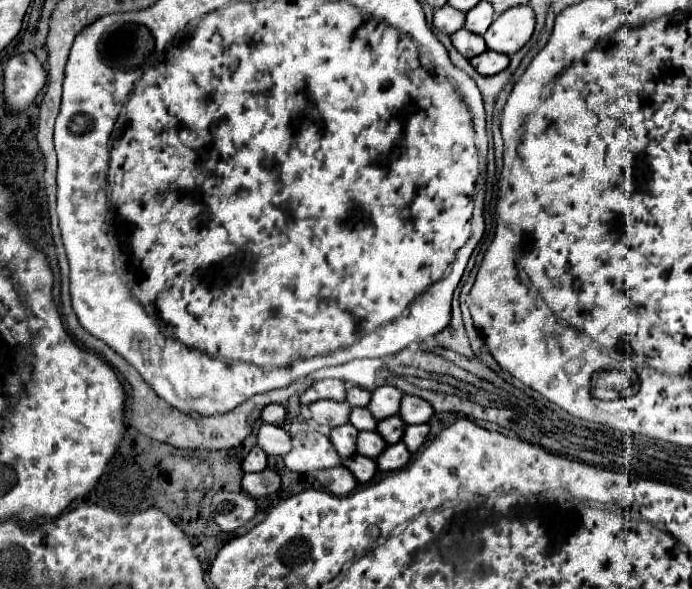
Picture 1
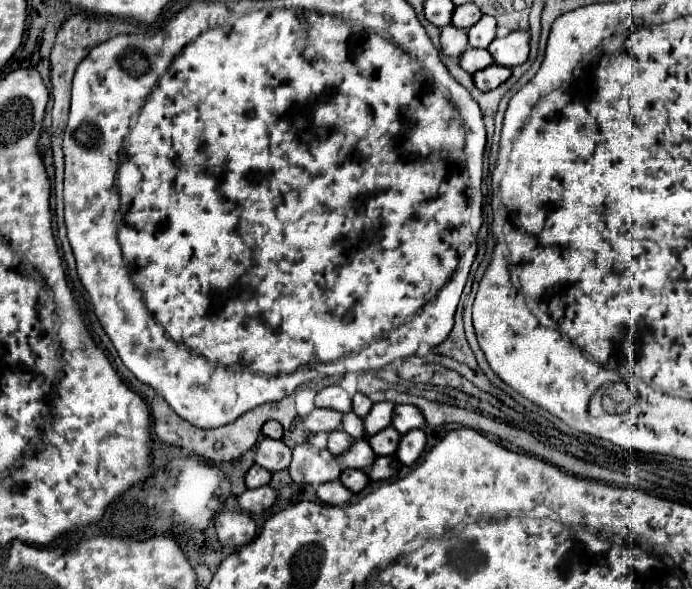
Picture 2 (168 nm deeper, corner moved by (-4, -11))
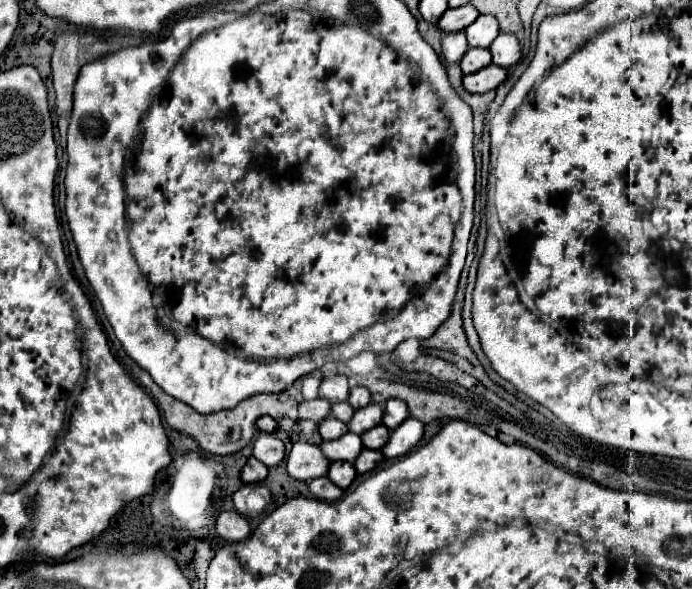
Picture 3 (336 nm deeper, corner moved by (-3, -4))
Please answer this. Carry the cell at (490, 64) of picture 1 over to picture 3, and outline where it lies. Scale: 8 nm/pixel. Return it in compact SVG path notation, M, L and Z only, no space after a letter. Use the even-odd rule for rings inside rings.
M488 65L476 73L464 75L464 89L468 93L488 93L496 89L506 79L506 69L498 65Z

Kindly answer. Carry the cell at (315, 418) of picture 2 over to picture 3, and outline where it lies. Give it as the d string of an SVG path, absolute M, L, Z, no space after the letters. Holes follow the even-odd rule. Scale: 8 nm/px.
M312 399L312 401L302 401L298 405L298 417L300 419L312 419L320 423L330 415L330 401L326 399Z

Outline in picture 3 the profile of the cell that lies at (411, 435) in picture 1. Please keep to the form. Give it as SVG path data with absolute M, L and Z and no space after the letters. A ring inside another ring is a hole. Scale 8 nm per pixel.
M408 417L400 427L396 427L390 433L388 443L380 451L384 453L386 459L402 457L402 455L406 455L410 449L414 449L418 445L418 441L422 439L422 431L424 431L424 425L418 419Z

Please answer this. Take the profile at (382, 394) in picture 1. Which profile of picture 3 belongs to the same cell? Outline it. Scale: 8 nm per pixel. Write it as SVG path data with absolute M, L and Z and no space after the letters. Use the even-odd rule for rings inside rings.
M370 403L362 409L356 409L356 413L352 415L352 419L348 421L348 431L360 435L376 425L382 423L382 407L376 403Z

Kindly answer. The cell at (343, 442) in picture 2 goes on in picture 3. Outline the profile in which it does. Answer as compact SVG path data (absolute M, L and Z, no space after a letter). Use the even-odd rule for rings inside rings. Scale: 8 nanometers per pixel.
M328 417L328 419L320 421L320 425L318 425L318 433L322 435L322 439L324 439L324 441L338 439L338 437L342 437L346 431L348 431L346 423L338 421L336 417Z

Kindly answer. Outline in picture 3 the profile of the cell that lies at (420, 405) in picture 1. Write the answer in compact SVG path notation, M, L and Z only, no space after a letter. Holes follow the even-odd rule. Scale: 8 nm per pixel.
M390 399L390 401L386 403L382 423L392 431L392 429L396 429L396 427L406 419L406 417L408 417L408 407L406 407L402 401Z

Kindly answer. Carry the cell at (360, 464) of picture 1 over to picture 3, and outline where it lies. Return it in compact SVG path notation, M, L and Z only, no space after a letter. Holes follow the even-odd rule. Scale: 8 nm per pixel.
M334 461L330 463L330 469L328 469L328 479L338 485L340 489L348 489L350 483L354 481L356 477L356 469L352 469L352 463L348 461Z

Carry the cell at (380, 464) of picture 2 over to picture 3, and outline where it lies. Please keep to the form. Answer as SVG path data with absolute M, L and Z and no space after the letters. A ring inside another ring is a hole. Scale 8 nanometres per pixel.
M362 449L360 455L354 461L354 467L358 473L368 473L372 469L378 467L378 463L382 463L382 453L380 451L372 451L372 449Z

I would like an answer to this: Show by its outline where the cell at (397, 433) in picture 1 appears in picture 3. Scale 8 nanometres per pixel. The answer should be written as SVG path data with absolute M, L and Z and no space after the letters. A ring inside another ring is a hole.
M376 425L370 431L360 435L364 447L368 447L368 449L382 449L386 445L388 437L390 437L390 431L384 429L384 425Z

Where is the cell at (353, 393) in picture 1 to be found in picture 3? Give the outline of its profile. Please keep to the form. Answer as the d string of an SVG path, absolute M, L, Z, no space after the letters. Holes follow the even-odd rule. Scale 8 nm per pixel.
M352 387L352 389L350 389L348 403L350 403L354 409L366 407L366 405L370 403L370 391L368 391L366 387Z

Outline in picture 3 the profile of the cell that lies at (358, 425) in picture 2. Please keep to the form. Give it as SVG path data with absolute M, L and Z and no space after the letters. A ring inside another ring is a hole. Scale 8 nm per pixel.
M344 401L344 403L334 403L334 405L332 405L332 413L334 413L336 419L348 423L350 417L352 417L352 413L354 413L354 409Z

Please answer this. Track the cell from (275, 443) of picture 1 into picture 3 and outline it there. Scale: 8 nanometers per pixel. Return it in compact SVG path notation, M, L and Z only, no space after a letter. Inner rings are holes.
M262 433L254 443L254 457L266 467L274 467L284 459L284 443L270 433Z

